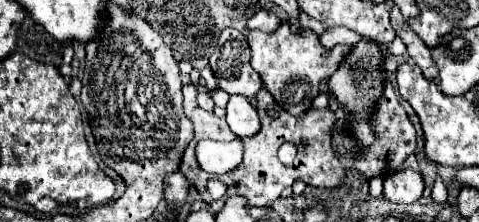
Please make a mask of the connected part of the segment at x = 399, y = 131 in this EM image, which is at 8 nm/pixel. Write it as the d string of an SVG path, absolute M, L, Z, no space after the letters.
M386 82L386 88L384 88L384 94L378 102L378 108L374 112L374 132L378 134L378 142L374 142L372 146L360 146L362 150L362 156L356 160L356 168L366 174L366 178L372 178L376 174L390 174L392 170L396 170L398 166L404 164L404 160L416 150L416 130L406 114L406 110L400 106L398 98L396 98L396 92L392 88L390 82Z

